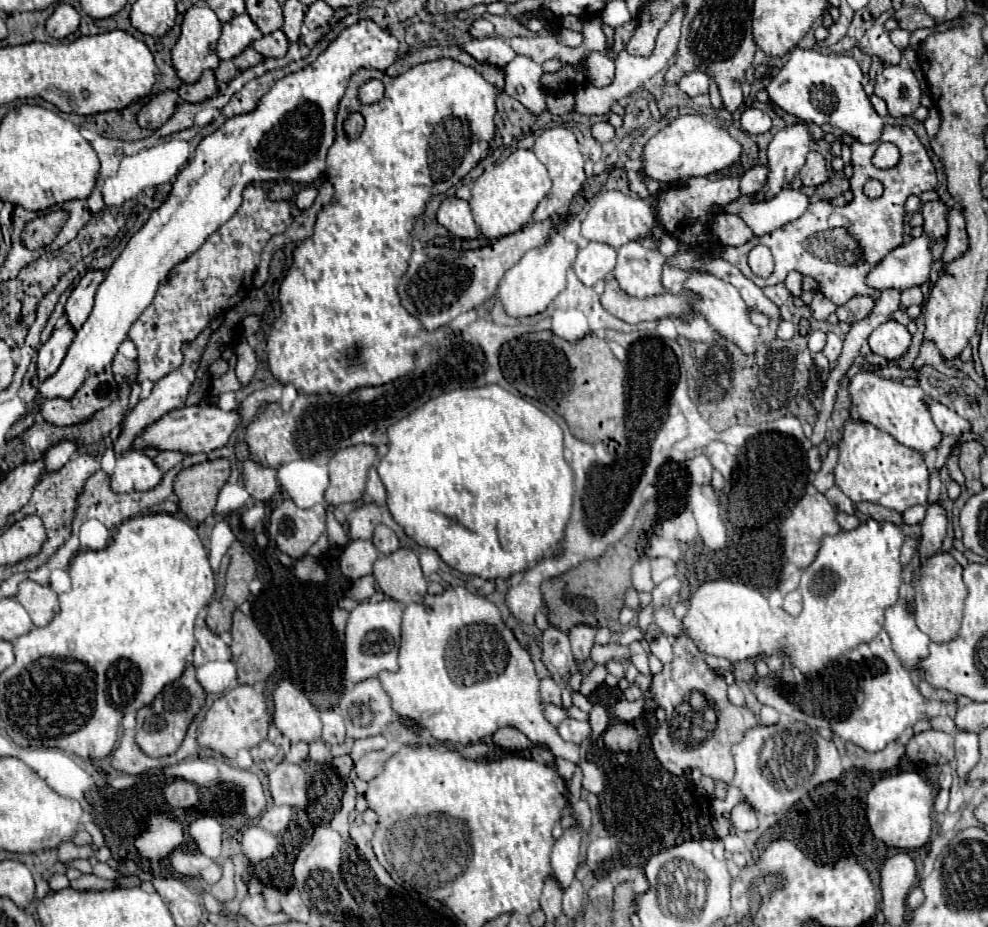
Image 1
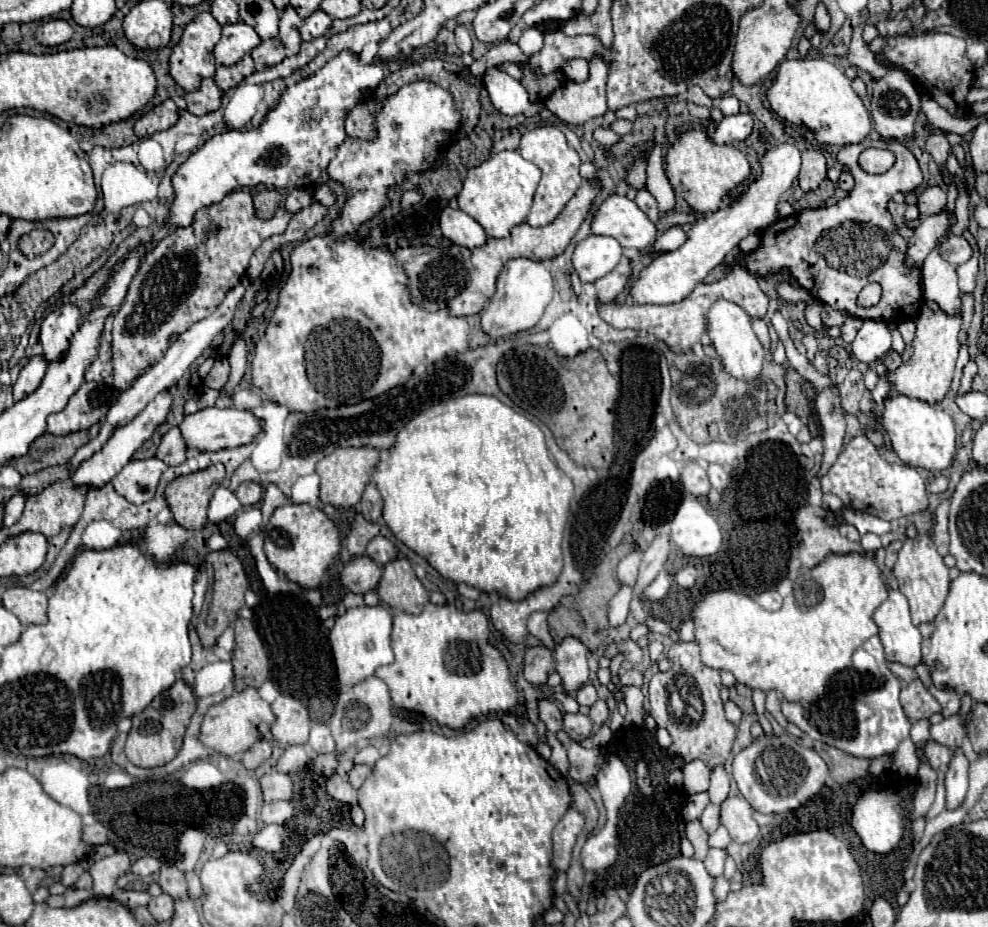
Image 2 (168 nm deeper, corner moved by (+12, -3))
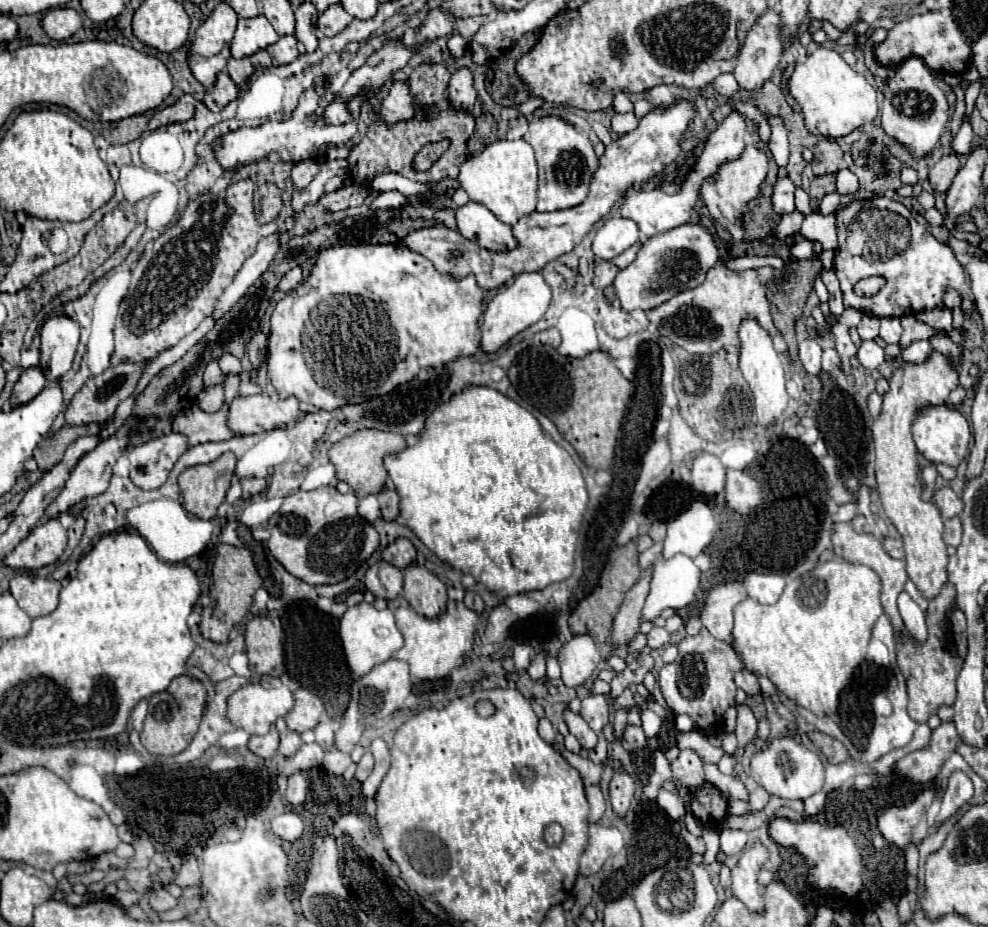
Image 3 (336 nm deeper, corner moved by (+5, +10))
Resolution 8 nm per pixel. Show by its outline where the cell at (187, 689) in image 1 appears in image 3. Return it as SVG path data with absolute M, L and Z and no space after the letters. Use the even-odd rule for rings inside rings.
M180 675L176 677L166 691L154 695L148 701L148 715L144 721L144 729L140 733L142 745L152 753L152 755L178 755L182 753L188 745L194 733L198 731L200 717L206 705L206 689L196 677L190 675Z

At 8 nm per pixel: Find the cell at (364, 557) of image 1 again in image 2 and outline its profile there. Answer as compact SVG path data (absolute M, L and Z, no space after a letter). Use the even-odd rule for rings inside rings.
M359 556L359 558L353 558L343 568L341 580L349 592L367 594L377 588L381 572L383 572L383 568L379 564L375 564L369 556Z

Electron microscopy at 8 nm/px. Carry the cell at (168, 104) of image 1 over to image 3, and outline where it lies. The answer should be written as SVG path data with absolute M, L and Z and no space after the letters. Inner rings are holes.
M182 95L174 105L164 107L160 111L156 111L148 123L150 129L158 129L162 125L168 123L178 123L178 121L186 121L194 115L194 97L192 95Z

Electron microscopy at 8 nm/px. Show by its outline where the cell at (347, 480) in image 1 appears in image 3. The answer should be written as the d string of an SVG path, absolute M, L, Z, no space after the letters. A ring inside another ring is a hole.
M362 429L362 431L356 431L354 435L348 435L346 439L334 443L332 449L328 451L328 457L330 457L330 463L336 467L338 481L348 483L352 487L354 495L362 497L362 495L378 493L384 487L388 475L386 475L382 457L388 455L388 453L402 451L404 447L406 447L406 441L404 441L402 435L394 435L394 433L388 433L388 431Z

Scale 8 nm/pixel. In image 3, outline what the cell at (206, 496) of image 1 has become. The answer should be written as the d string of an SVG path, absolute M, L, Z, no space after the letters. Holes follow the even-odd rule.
M224 453L206 465L194 465L180 473L178 485L184 497L184 509L200 519L212 519L234 477L236 455Z

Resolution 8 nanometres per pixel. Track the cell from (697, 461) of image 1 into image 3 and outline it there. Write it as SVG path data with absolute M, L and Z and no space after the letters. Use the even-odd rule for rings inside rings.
M700 453L692 463L692 487L704 495L724 491L724 467L716 455Z

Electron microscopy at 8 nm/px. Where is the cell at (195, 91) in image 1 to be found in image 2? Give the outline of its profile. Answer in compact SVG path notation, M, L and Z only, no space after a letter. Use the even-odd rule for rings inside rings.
M207 78L201 82L201 88L195 92L187 92L187 110L195 116L205 116L209 112L215 112L221 108L221 96L223 92L217 88L213 78Z

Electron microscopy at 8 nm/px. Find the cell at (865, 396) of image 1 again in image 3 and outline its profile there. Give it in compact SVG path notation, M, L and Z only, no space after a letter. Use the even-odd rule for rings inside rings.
M928 405L922 407L912 423L912 437L918 447L918 451L930 461L930 463L948 463L952 467L958 467L960 461L968 453L970 443L970 427L968 421L962 417L960 411L956 411L950 405Z

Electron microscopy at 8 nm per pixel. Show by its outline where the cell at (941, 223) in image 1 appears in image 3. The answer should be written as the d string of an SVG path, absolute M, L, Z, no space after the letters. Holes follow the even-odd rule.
M946 155L946 157L942 157L942 159L930 169L930 175L928 175L928 181L930 181L932 189L934 189L936 193L944 193L944 191L950 187L952 179L956 177L958 169L960 169L960 161L958 161L956 155Z

